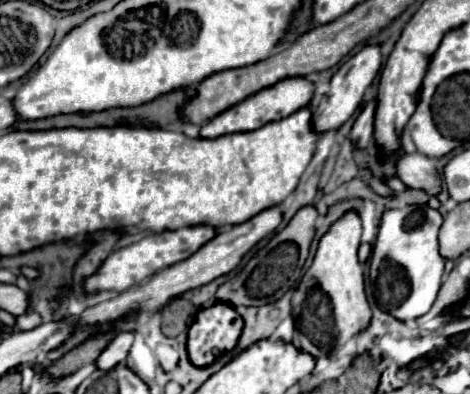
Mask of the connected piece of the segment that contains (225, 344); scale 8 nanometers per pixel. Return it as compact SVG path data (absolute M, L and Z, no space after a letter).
M217 302L197 314L189 328L187 354L193 366L209 366L215 360L213 350L233 350L243 328L241 316L227 304Z

